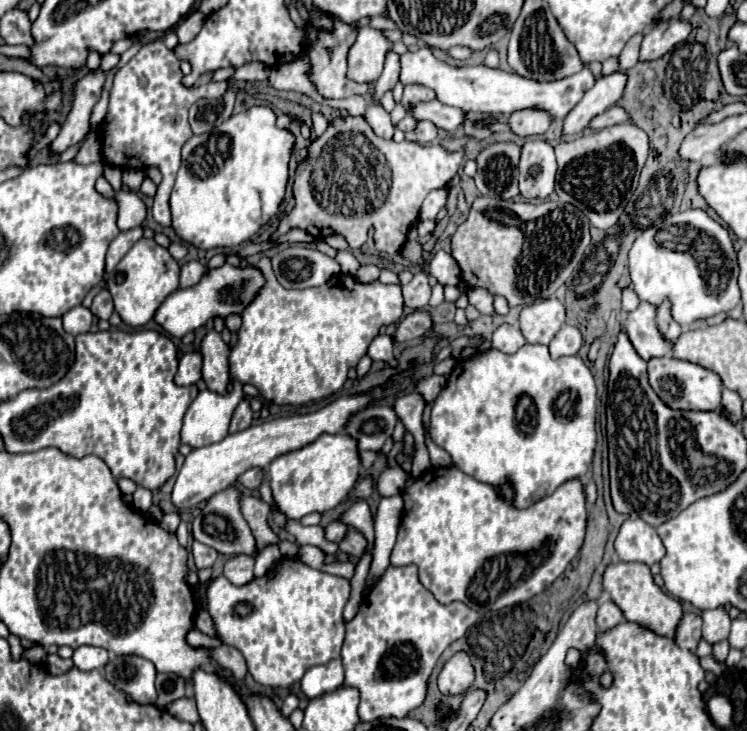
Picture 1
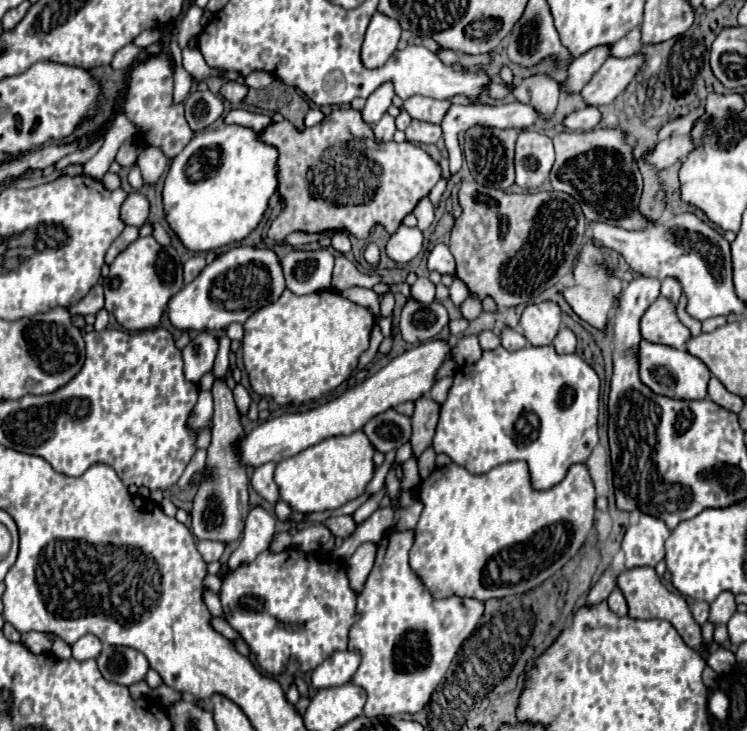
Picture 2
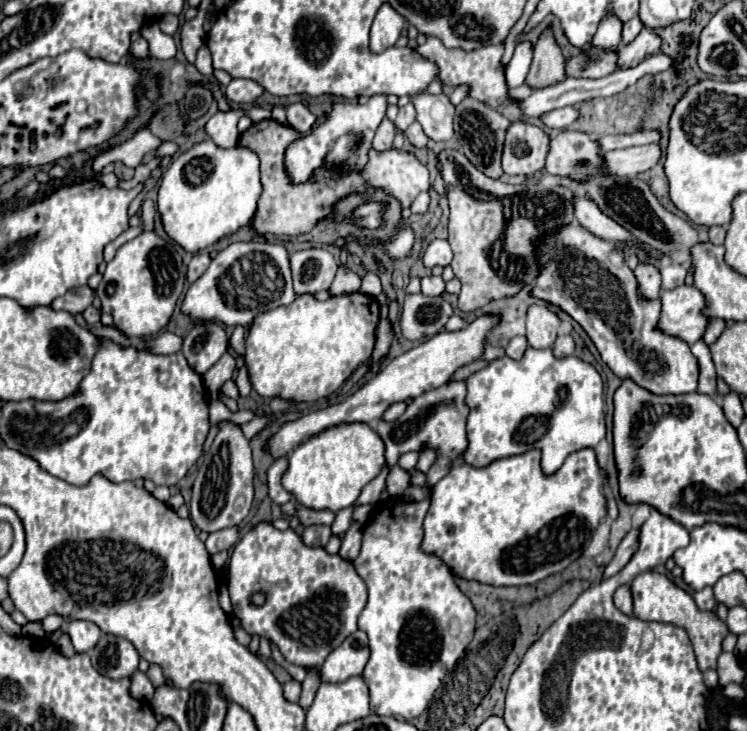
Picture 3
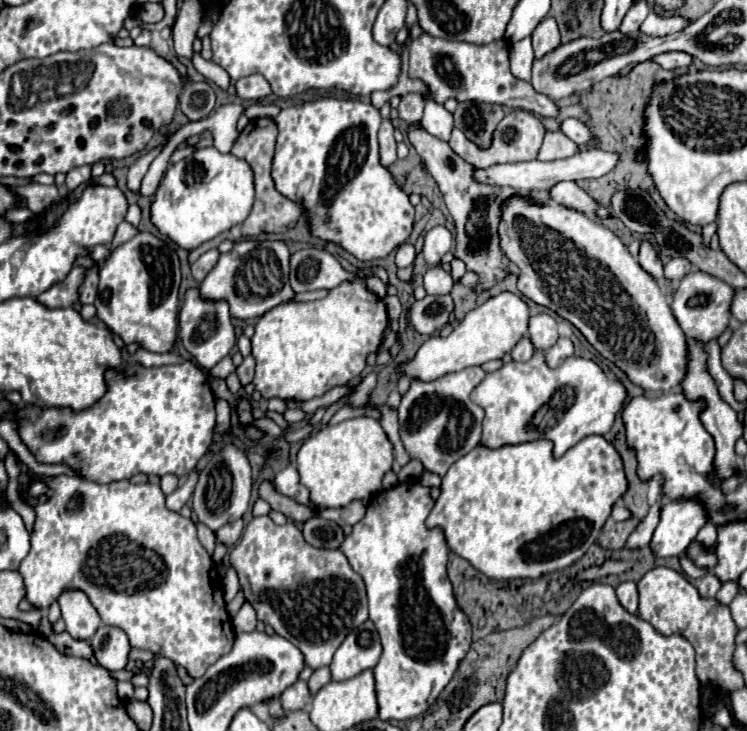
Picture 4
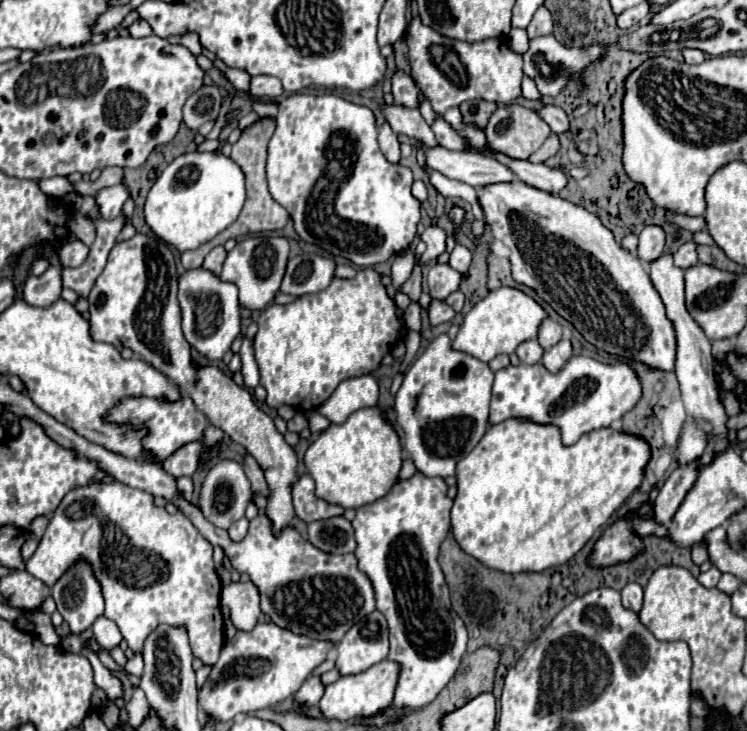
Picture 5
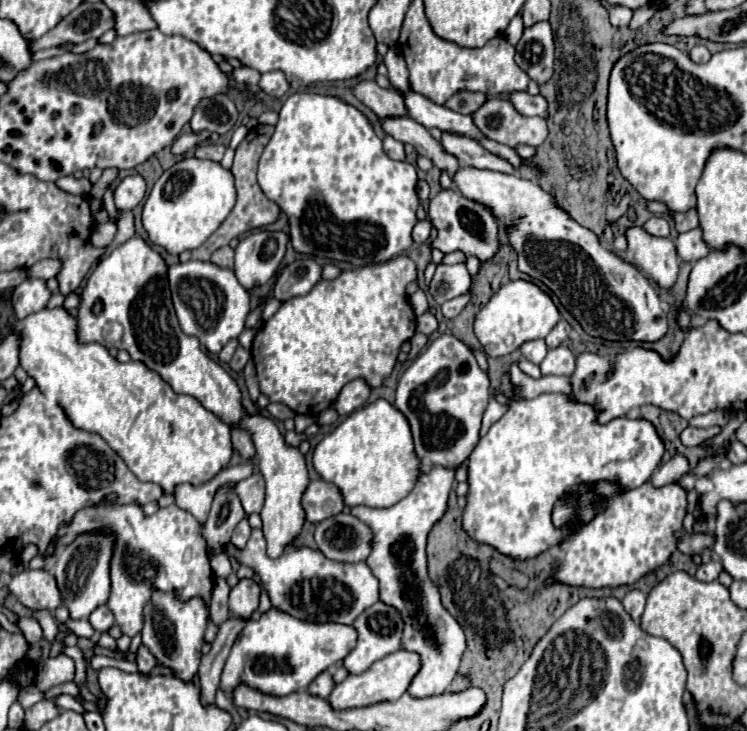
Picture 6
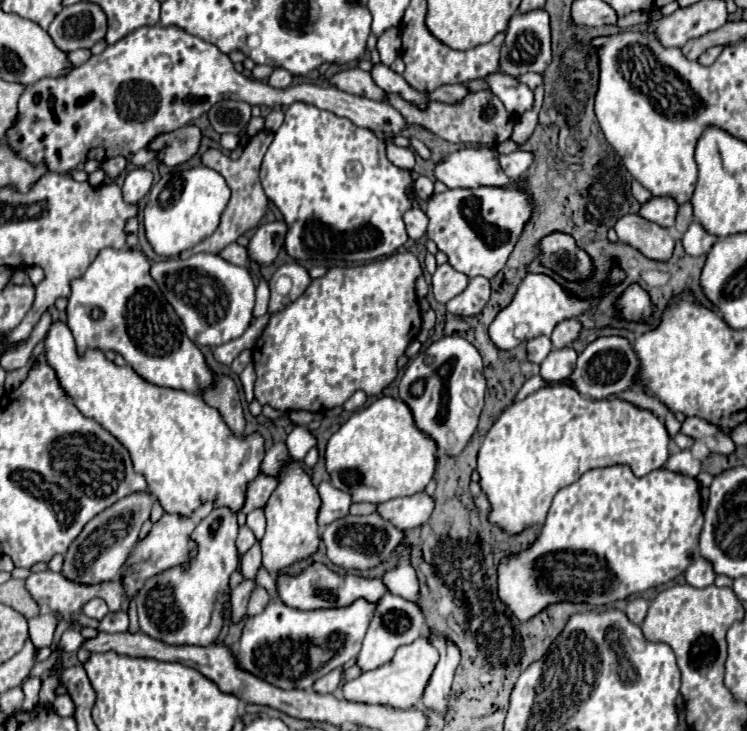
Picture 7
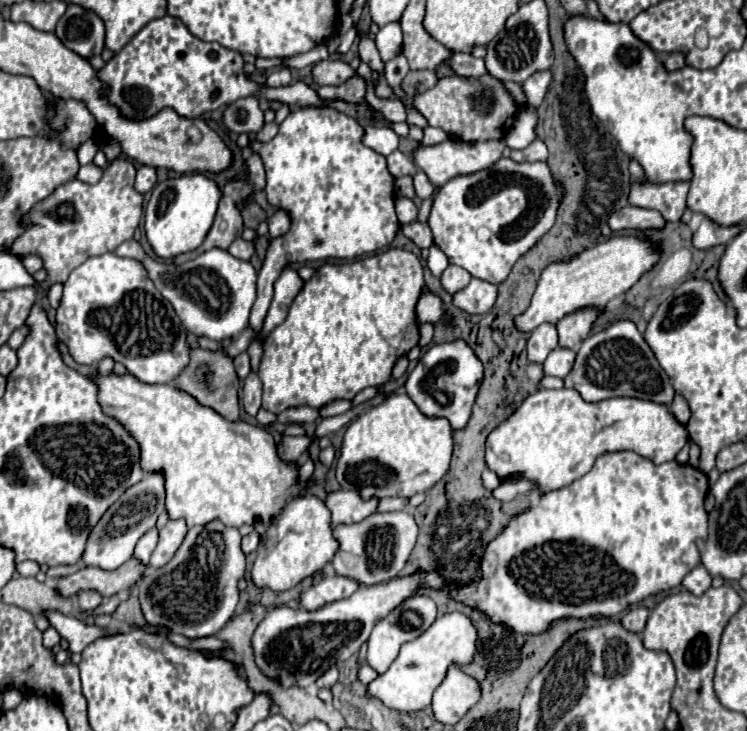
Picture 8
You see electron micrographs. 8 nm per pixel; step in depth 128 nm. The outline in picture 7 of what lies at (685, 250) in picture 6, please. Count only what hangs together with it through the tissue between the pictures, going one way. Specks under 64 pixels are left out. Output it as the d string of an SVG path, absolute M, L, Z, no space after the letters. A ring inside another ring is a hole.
M694 220L694 222L690 224L690 228L688 228L688 232L682 236L684 250L686 250L686 254L690 254L690 256L708 254L716 240L718 240L718 238L712 236L712 234L708 234L698 220Z

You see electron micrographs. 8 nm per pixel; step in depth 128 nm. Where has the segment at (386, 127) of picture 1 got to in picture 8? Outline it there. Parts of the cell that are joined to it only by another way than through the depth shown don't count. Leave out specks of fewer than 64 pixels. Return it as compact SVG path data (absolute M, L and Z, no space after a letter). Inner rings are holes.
M400 150L392 152L386 160L388 160L388 170L390 170L390 174L392 174L394 178L400 178L400 176L406 176L406 174L416 176L416 172L418 172L416 166L414 166L414 162L410 160L410 156L402 154Z

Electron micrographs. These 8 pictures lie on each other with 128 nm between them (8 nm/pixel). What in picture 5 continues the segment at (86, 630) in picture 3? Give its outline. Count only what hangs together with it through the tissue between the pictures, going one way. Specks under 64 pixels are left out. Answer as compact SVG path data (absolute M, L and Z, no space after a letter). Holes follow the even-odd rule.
M86 560L72 564L52 586L52 598L72 632L80 634L104 612L104 596L92 566Z

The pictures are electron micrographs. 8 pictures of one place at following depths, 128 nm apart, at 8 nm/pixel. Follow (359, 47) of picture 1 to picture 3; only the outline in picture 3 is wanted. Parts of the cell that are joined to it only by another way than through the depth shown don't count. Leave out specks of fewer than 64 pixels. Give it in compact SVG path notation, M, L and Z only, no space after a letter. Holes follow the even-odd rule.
M388 2L380 6L372 30L370 30L370 50L372 52L382 52L390 46L396 44L400 38L402 28L406 26L406 20L402 14L398 14Z

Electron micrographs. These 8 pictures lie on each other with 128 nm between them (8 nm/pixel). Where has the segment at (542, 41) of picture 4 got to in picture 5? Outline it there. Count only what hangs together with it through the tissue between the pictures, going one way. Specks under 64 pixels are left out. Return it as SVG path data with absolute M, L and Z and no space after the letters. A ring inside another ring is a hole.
M540 6L532 18L532 22L528 24L528 36L544 36L544 34L552 34L552 16L548 12L546 6Z

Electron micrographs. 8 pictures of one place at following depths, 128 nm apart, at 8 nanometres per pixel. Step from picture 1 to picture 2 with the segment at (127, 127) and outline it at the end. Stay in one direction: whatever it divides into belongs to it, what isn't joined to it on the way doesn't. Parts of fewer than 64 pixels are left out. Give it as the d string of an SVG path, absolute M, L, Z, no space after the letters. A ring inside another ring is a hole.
M164 52L150 56L132 68L122 110L134 124L142 128L140 140L144 144L162 148L168 158L174 158L192 140L192 130L184 118L184 106L172 102L172 68L168 54ZM226 82L222 86L222 94L232 104L240 104L246 98L246 94L248 94L248 86L246 84L240 84L240 82Z

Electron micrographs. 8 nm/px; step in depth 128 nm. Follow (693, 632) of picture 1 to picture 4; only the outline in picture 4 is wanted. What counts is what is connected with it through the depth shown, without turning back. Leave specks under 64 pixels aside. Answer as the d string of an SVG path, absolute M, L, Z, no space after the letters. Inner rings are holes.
M706 574L702 580L698 580L698 590L700 590L702 596L714 598L716 592L718 592L718 588L720 588L720 584L722 584L722 582L720 582L714 574Z

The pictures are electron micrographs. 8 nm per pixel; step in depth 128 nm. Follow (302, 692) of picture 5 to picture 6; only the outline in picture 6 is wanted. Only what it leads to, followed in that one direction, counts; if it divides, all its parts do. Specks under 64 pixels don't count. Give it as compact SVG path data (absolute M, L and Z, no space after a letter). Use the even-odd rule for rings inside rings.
M328 670L328 672L322 672L320 676L316 676L316 680L308 686L308 692L314 696L320 696L320 698L328 698L332 694L334 686L336 686L336 682L332 678L332 670Z

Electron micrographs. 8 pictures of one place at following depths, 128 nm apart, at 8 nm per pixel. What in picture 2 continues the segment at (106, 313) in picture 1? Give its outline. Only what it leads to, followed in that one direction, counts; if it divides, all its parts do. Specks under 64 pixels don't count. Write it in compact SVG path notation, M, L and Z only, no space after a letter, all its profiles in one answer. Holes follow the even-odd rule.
M96 284L90 288L90 292L78 300L76 304L68 306L68 312L72 316L86 316L86 314L96 314L104 306L104 296L102 296L102 286Z

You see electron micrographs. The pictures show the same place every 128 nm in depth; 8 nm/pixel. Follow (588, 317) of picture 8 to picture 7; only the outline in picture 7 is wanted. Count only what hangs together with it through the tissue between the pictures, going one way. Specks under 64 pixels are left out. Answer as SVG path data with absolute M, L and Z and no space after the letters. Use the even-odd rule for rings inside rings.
M564 320L560 322L552 332L552 344L554 348L566 348L572 346L574 340L578 340L582 330L582 324L578 320Z

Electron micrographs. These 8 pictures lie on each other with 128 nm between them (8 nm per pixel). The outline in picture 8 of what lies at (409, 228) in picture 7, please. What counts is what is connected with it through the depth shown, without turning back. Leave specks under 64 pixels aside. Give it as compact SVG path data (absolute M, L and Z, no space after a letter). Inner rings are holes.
M396 196L396 198L394 198L394 208L396 208L396 216L398 216L400 224L410 224L410 222L416 222L418 208L416 208L416 204L414 204L410 198Z

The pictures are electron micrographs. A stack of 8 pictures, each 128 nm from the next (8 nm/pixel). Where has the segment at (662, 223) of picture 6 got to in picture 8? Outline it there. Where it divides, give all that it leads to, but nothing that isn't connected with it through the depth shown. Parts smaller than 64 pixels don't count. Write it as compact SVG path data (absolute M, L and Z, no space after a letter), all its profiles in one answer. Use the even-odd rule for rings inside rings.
M640 180L632 182L628 202L632 206L642 206L642 208L654 208L658 210L664 220L676 222L682 218L682 212L686 208L686 194L688 194L690 182L650 182Z

